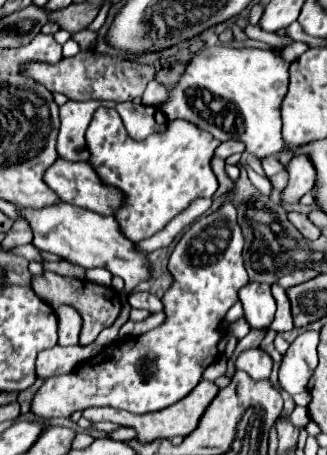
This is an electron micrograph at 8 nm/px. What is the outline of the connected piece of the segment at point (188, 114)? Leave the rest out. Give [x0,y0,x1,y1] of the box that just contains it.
[142,46,288,158]

